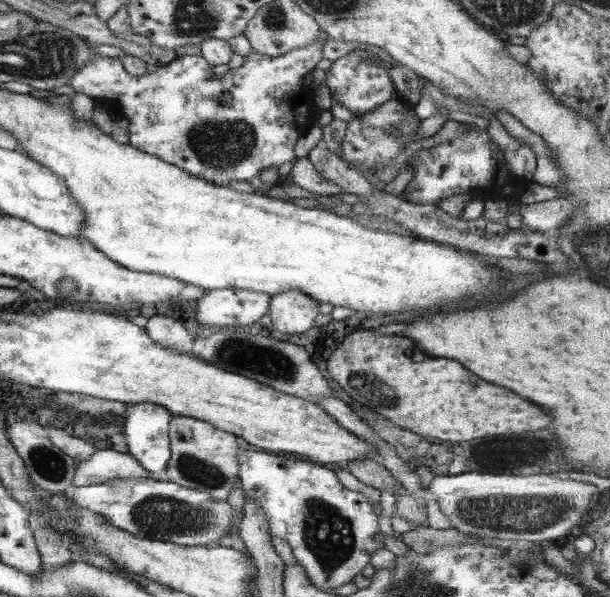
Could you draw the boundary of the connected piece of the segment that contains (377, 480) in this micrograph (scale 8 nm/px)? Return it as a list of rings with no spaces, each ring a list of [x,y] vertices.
[[[377,459],[354,460],[348,462],[346,467],[362,484],[371,488],[389,493],[400,492],[403,488],[394,475]]]

